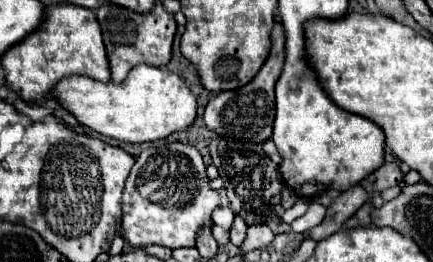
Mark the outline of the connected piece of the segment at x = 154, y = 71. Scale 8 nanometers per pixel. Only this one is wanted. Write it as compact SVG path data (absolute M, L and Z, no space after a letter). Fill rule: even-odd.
M146 64L132 68L122 84L104 84L78 74L62 78L54 86L52 98L74 114L74 118L86 128L130 144L168 138L172 132L186 130L196 118L196 98L184 80L166 68Z

